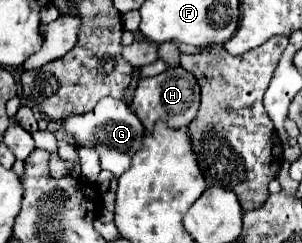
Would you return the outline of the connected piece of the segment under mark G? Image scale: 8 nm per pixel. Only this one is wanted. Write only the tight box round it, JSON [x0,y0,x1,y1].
[62,97,142,179]

